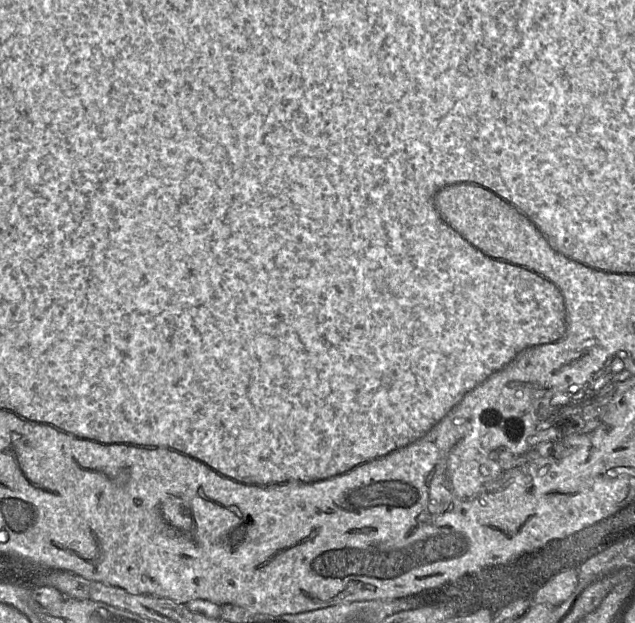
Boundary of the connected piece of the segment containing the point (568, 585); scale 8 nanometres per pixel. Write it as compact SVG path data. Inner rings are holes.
M568 568L553 576L533 596L535 603L558 606L567 600L578 584L577 568Z

